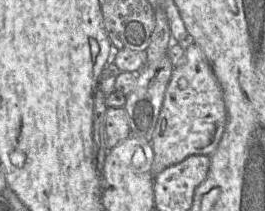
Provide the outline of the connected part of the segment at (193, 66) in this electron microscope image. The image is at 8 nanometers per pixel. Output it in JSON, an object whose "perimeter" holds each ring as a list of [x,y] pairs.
{"perimeter":[[[190,39],[188,40],[187,44],[186,43],[179,43],[179,44],[185,44],[185,56],[184,56],[183,60],[180,62],[180,64],[178,64],[173,69],[172,76],[171,76],[170,81],[168,83],[167,89],[165,91],[163,104],[161,107],[161,110],[160,110],[152,137],[151,137],[151,140],[150,140],[150,143],[151,143],[153,151],[154,151],[154,161],[153,161],[153,165],[152,165],[153,178],[158,173],[160,173],[164,169],[166,169],[167,167],[183,161],[188,156],[191,156],[191,155],[211,156],[214,153],[214,151],[216,150],[216,148],[222,138],[222,135],[223,135],[223,132],[225,129],[225,125],[226,125],[226,121],[227,121],[227,111],[226,111],[221,87],[220,87],[217,79],[215,78],[207,60],[206,60],[204,53],[199,48],[199,46],[197,44],[195,44],[194,42],[191,42]]]}

